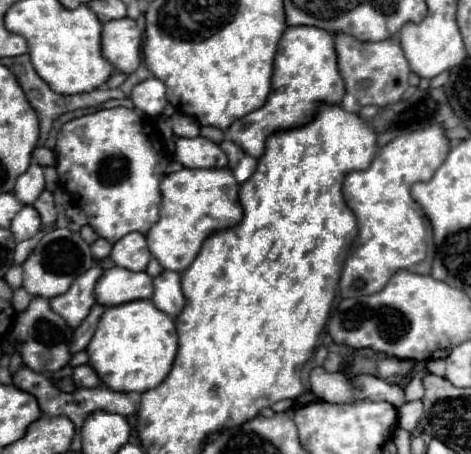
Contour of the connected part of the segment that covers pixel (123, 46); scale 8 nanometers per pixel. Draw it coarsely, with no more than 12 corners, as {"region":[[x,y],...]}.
{"region":[[134,19],[104,23],[102,55],[116,71],[140,65],[142,33]]}

